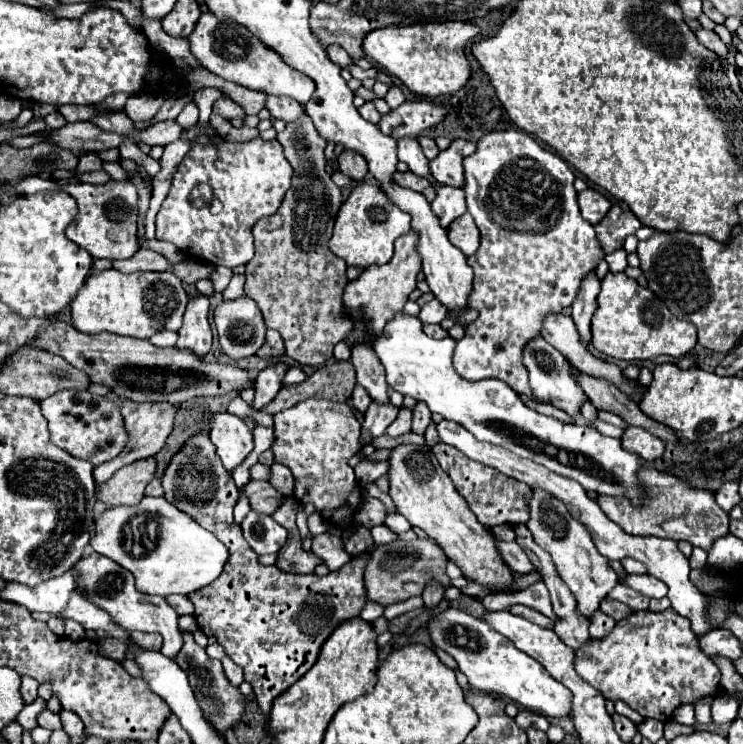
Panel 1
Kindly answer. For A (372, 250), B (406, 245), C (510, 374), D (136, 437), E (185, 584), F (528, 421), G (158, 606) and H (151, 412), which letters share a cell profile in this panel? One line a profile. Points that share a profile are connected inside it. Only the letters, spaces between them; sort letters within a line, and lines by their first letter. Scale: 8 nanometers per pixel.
A
B
C
D H
E
F
G

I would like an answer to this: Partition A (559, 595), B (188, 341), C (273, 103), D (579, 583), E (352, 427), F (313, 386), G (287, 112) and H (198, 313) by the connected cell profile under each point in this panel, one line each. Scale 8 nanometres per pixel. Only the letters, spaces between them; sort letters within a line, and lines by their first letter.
A
B H
C G
D
E
F

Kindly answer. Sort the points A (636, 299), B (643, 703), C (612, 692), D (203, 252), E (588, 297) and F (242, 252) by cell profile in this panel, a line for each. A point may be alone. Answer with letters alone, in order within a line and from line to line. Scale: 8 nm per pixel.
A
B C
D F
E

